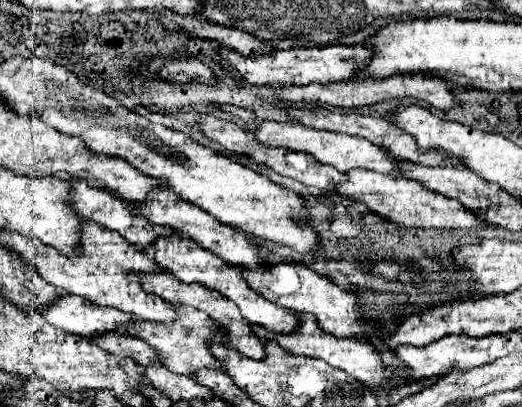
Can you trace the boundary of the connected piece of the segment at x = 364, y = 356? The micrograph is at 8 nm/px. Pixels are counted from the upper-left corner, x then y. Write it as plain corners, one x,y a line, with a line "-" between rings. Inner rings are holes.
298,313
298,327
292,333
270,333
264,327
252,325
252,331
258,339
268,339
274,337
278,341
278,345
290,353
290,355
304,355
304,357
312,357
312,359
324,359
328,365
338,367
342,371
346,371
348,375
360,379
362,383
366,383
368,387
378,387
386,381
386,373
382,371
382,363
378,353
374,351
374,347
358,341
358,339
350,339
350,337
334,337
330,333
326,333
324,329
318,327
316,319
310,313

